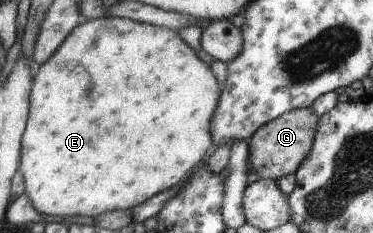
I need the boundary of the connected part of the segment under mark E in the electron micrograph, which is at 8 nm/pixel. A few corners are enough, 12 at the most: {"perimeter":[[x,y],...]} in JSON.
{"perimeter":[[85,19],[37,66],[19,171],[51,217],[129,210],[213,147],[177,33]]}

